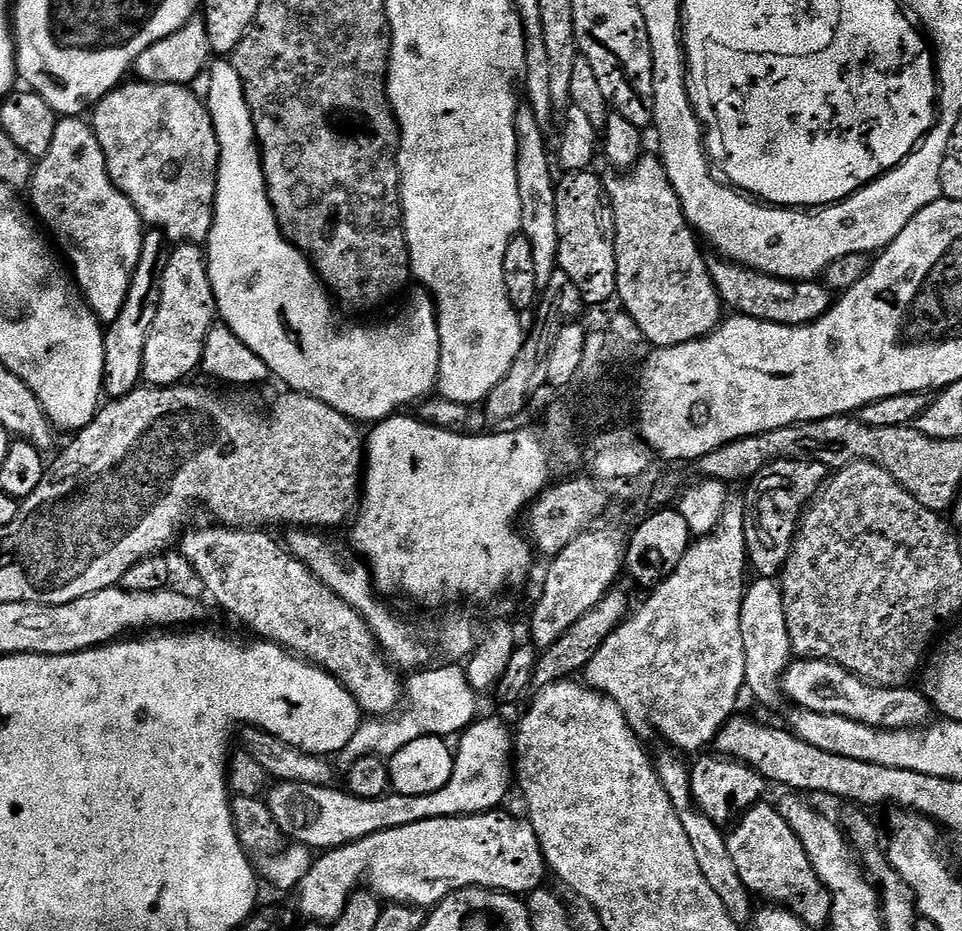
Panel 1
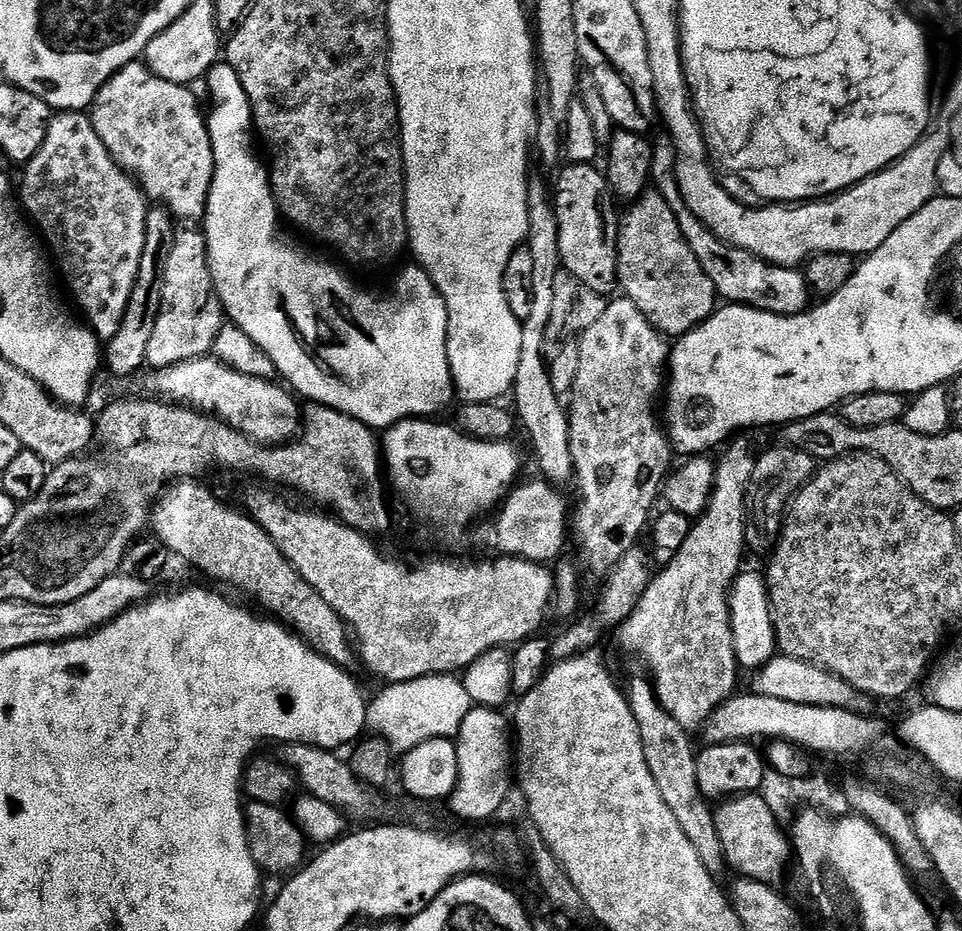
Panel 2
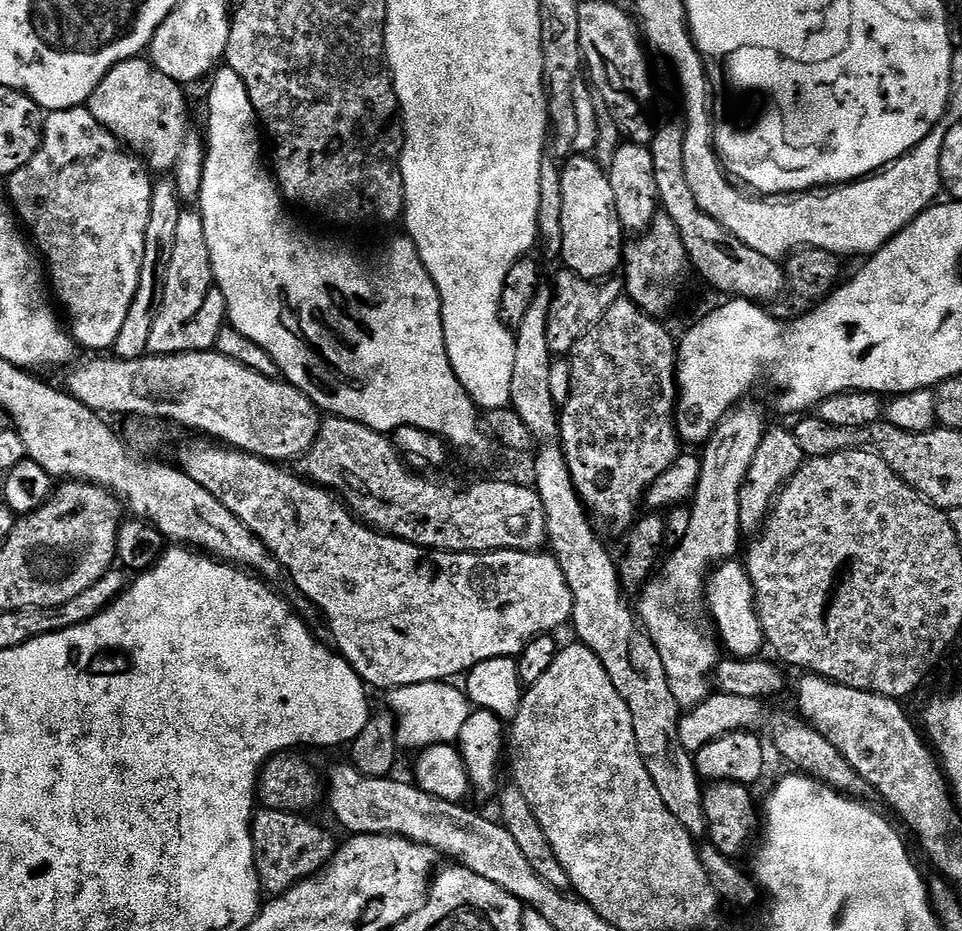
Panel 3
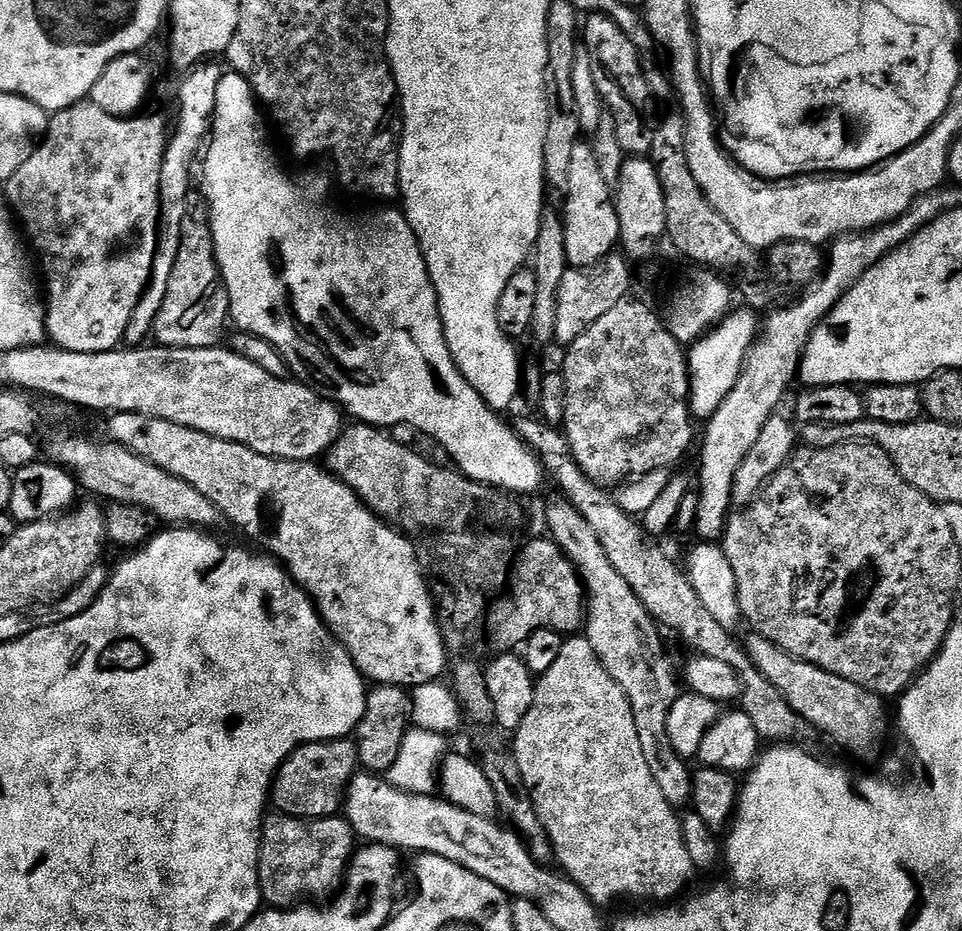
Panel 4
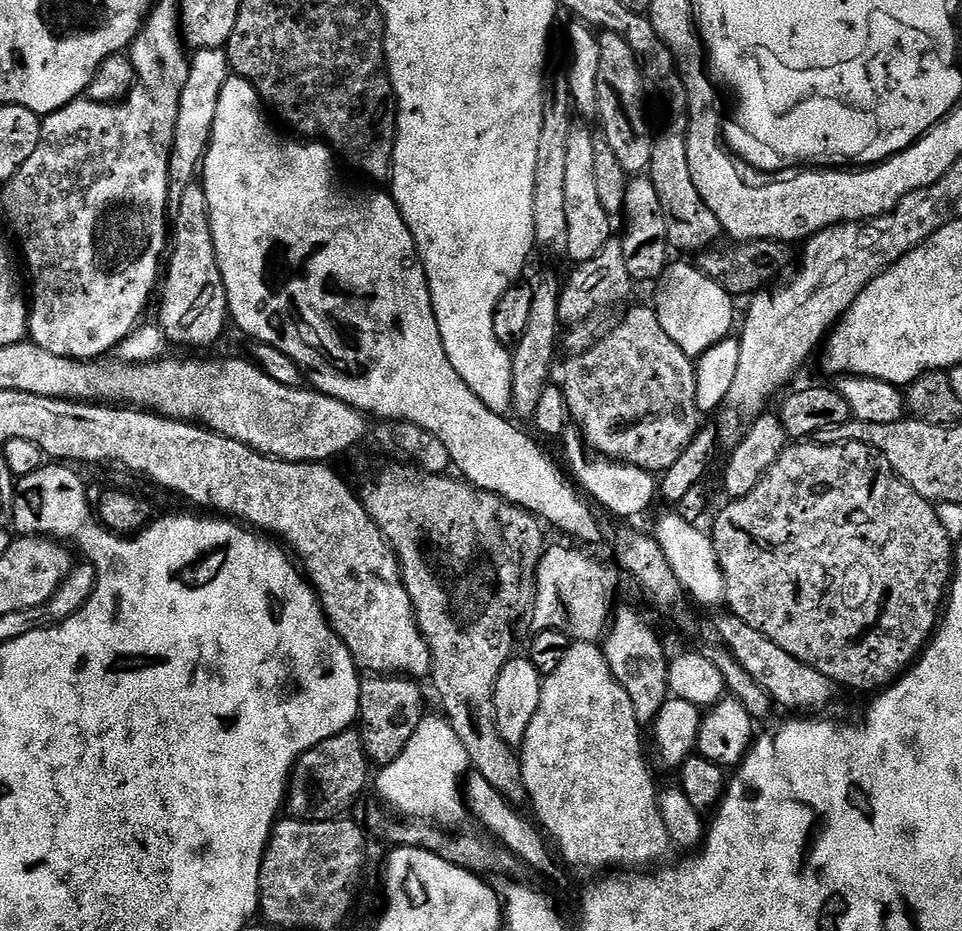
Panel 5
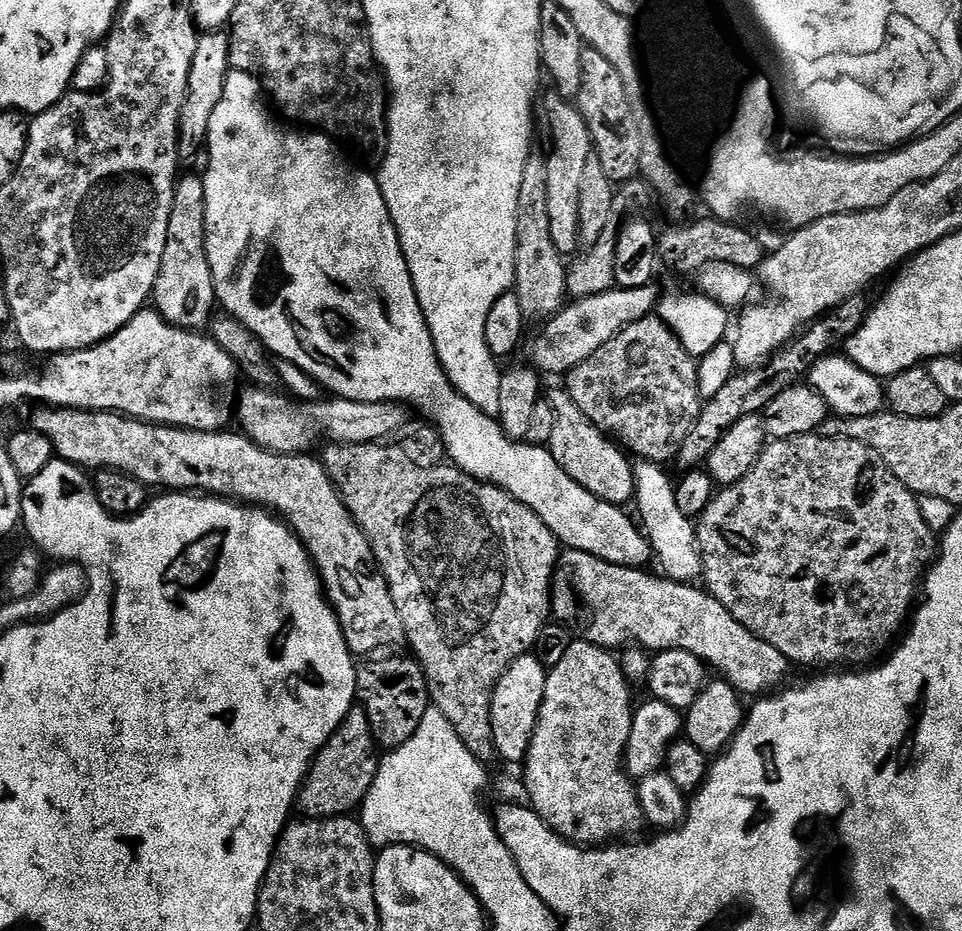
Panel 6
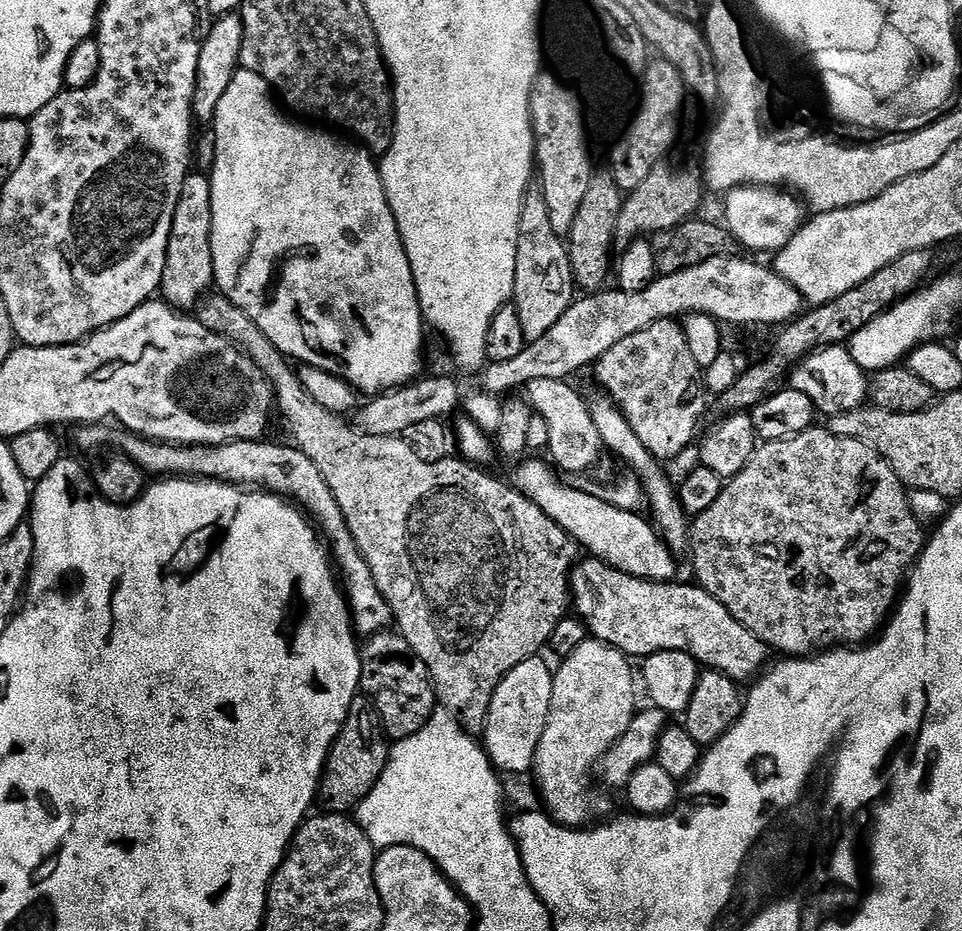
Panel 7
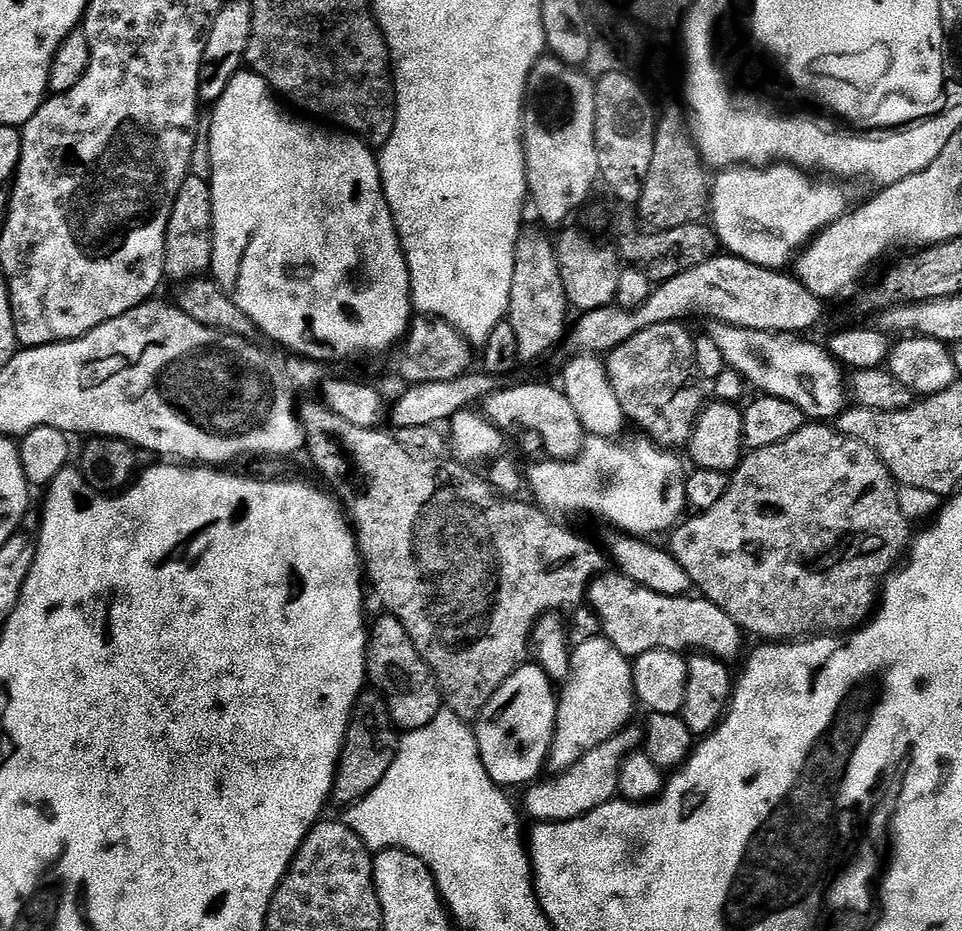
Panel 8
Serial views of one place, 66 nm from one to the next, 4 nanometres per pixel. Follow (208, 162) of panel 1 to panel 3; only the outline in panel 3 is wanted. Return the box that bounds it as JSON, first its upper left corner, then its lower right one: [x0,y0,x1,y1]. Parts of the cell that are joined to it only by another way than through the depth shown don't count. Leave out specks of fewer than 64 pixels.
[86,58,205,201]

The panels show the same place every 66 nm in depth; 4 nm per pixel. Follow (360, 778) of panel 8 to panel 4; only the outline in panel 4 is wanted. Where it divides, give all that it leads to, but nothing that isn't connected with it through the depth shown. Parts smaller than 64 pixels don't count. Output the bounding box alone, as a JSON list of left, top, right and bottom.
[271,739,359,820]

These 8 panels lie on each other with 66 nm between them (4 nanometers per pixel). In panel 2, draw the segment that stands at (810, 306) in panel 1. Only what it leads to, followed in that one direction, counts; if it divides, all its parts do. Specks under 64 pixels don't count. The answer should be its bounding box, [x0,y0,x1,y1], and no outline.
[651,139,810,316]

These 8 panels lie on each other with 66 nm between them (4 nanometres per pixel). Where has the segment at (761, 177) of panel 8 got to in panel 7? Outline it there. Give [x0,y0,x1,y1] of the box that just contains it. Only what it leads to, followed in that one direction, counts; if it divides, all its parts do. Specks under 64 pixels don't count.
[723,187,806,254]

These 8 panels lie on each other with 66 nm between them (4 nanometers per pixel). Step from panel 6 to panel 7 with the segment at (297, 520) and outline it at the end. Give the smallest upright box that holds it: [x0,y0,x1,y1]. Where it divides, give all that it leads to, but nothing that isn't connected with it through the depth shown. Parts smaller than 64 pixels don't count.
[75,423,393,638]

